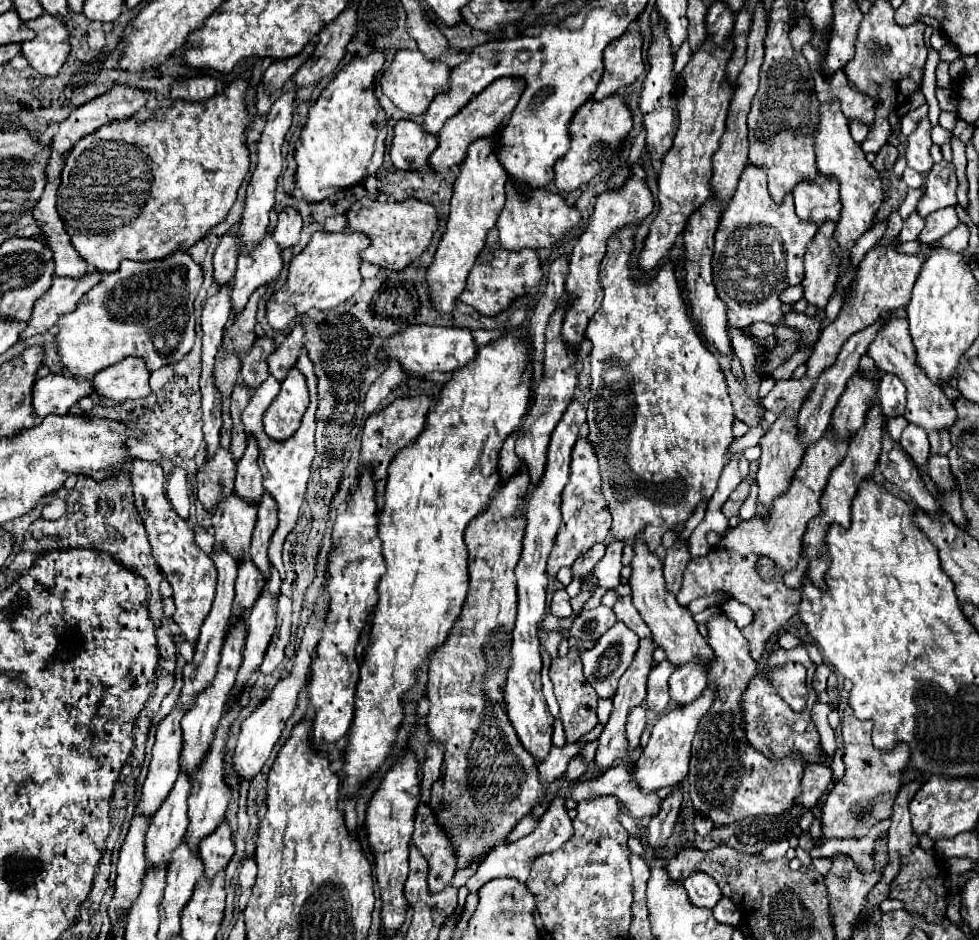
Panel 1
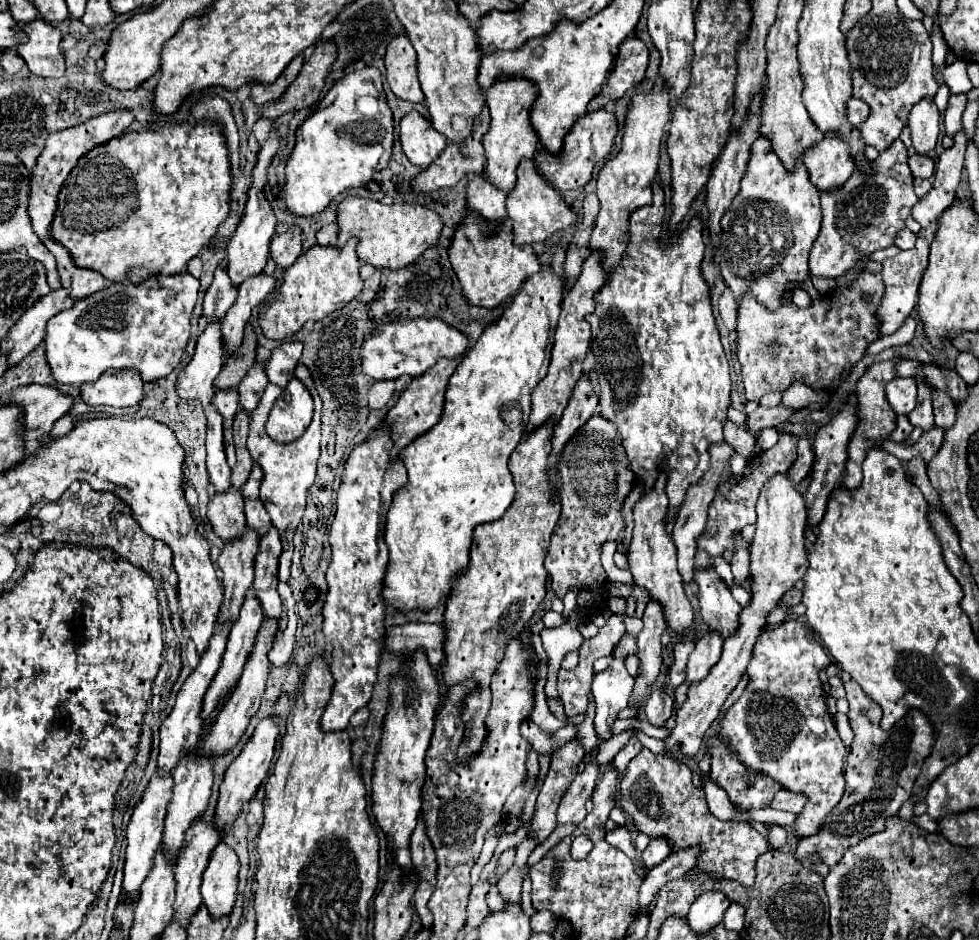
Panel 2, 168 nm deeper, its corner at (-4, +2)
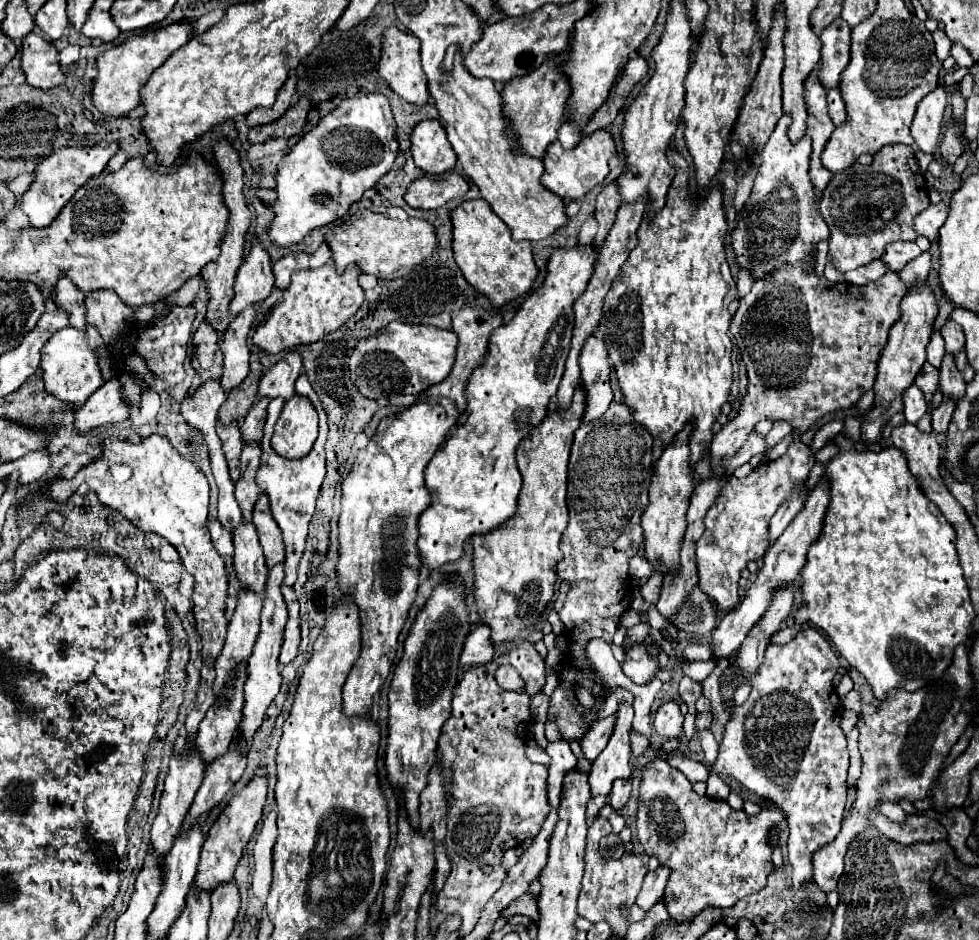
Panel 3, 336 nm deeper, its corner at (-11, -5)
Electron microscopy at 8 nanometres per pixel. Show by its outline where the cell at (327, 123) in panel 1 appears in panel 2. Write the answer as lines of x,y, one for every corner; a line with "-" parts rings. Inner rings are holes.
365,67
361,71
351,71
349,75
341,77
329,93
319,101
315,113
301,125
301,137
293,147
293,153
287,161
285,169
285,193
287,193
287,207
297,215
317,215
321,213
341,191
351,187
367,185
379,167
391,155
393,147
393,113
385,101
385,91
381,83
381,71
373,67

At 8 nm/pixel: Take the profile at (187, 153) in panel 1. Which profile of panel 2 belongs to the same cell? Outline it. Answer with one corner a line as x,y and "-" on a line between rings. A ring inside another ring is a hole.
209,119
203,121
183,121
173,125
163,125
159,129
141,129
141,131
125,131
119,137
109,139
107,143
101,143
93,147
89,153
85,153
75,169
65,179
61,193
59,193
59,207
51,225
51,235
69,249
73,261
77,267
87,267
93,271
99,271
107,281
123,281
131,279
139,283
141,279
147,279
151,275
175,275
187,269
187,261
199,255
199,251
213,239
217,233
217,227
223,223
223,219
229,215
229,201
231,201
231,163
229,163
229,151
223,135
221,123
209,123

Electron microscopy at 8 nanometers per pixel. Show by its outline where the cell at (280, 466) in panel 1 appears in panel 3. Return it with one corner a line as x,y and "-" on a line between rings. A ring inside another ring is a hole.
308,382
308,398
312,400
312,406
316,408
316,412
320,416
320,434
318,434
318,440
314,442
310,454
304,456
302,460
284,460
272,450
270,438
264,436
262,442
260,442
262,464
260,464
260,470
256,474
256,484
264,494
268,494
272,516
282,530
282,540
284,540
284,546
286,546
286,560
284,560
286,578
284,578
284,584
288,584
288,586
294,586
294,582
296,582
296,566
298,566
302,552
304,552
304,542
306,542
306,536
308,536
308,522
314,514
316,498
318,498
318,492
320,492
320,486
322,486
322,480
324,480
324,474
326,474
326,466
324,466
324,462
326,462
324,460
324,442
326,442
326,434
328,434
326,412
322,408
316,392
312,390
310,382

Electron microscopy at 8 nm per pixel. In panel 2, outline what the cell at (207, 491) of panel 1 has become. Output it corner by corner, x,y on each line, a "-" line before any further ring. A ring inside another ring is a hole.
233,485
223,491
215,493
209,499
207,519
213,525
213,531
223,539
231,541
239,537
245,527
245,513
243,513
243,495

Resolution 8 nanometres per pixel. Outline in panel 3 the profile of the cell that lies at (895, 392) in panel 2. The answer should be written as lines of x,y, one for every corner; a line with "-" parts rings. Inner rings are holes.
912,384
904,392
904,416
906,416
906,422
916,424
924,416
926,410
928,410
928,404
926,404
924,394
920,392
920,388
916,384

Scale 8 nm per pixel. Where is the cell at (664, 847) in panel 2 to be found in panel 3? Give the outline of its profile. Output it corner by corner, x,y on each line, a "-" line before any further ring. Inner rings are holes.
660,866
656,872
648,872
646,874
646,880
644,880
644,886
636,898
636,904
648,912
664,894
664,886
668,882
668,868

